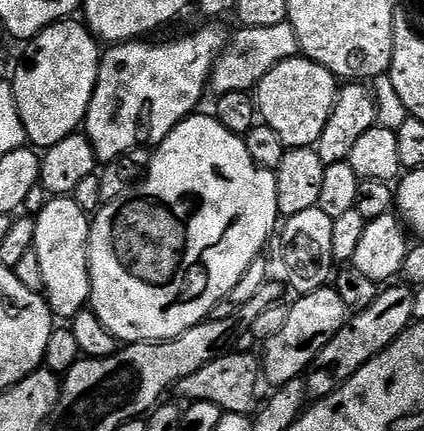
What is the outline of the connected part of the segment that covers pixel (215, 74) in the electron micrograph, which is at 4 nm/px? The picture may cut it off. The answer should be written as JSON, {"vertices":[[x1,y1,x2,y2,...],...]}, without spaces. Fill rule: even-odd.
{"vertices":[[277,24,276,26,256,26,255,28,239,27,235,36,227,39,226,45,222,47,222,53,218,55,218,61,210,71,209,91,215,97,233,92,253,93,258,83,280,62,293,60,299,55,298,39,290,24]]}

